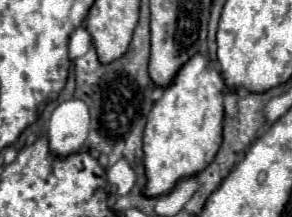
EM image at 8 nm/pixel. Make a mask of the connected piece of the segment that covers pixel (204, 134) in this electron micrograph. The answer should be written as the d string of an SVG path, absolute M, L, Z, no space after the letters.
M204 53L194 55L192 59L188 59L188 63L184 63L184 67L180 67L174 81L164 89L160 101L154 103L154 107L148 115L146 129L144 129L144 167L146 167L146 179L148 179L144 195L148 195L148 197L164 195L180 179L200 173L206 165L210 165L210 161L214 159L214 155L218 153L220 143L222 143L224 91L226 91L224 77L220 75L220 69L212 63L212 59L208 55L204 55Z

